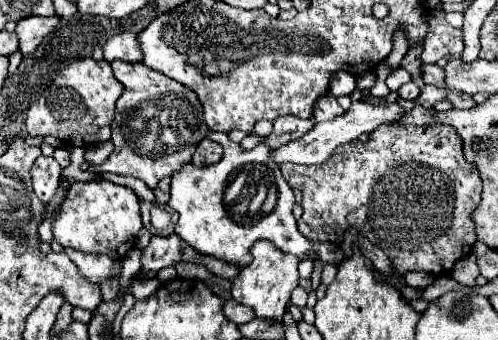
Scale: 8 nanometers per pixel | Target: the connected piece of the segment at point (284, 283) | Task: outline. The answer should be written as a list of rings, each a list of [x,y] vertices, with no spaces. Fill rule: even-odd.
[[[258,240],[252,248],[252,262],[240,270],[236,278],[230,278],[232,282],[232,298],[248,308],[254,310],[256,318],[270,320],[272,324],[280,322],[286,310],[286,304],[290,302],[292,290],[298,286],[298,258],[292,254],[284,254],[278,248],[272,248],[266,240]]]

